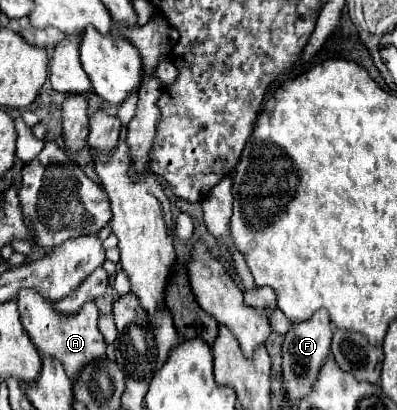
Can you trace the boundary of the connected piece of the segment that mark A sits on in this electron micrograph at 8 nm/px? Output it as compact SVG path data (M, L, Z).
M21 290L21 294L17 296L17 304L21 312L21 324L31 336L39 354L59 360L71 380L79 378L81 370L91 362L105 358L107 342L99 330L99 310L93 302L85 304L81 314L73 318L59 318L59 314L53 310L53 304L35 290Z

